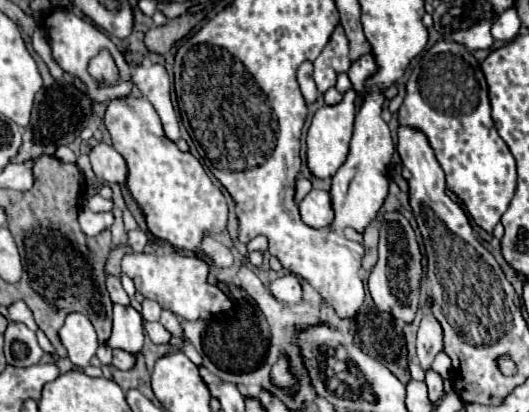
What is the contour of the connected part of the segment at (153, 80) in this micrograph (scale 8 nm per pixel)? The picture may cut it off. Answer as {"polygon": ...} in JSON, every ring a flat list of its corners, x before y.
{"polygon":[[145,57,133,71,133,83,141,89,141,95,149,99,155,111,159,113,165,139,177,143,181,139,181,133,171,101,172,84,165,67,161,64,153,64,148,57]]}

